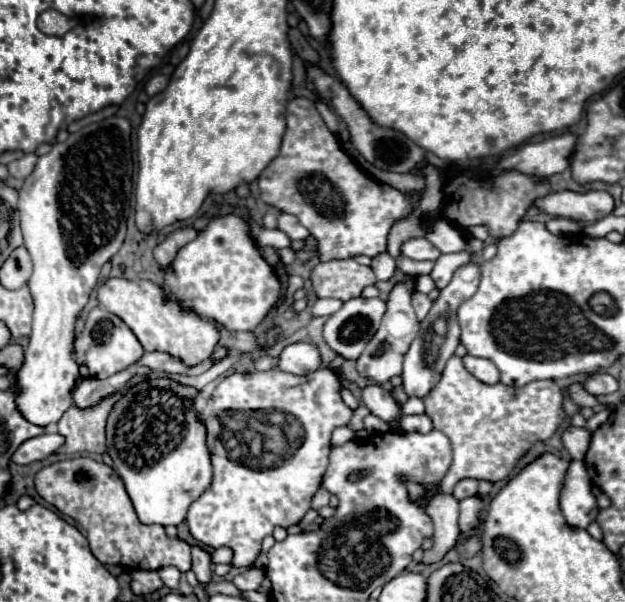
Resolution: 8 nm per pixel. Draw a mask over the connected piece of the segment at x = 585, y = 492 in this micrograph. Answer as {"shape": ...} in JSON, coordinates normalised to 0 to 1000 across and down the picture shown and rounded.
{"shape":[[[917,764],[898,811],[898,850],[910,874],[939,877],[958,854],[946,794],[933,767]]]}

